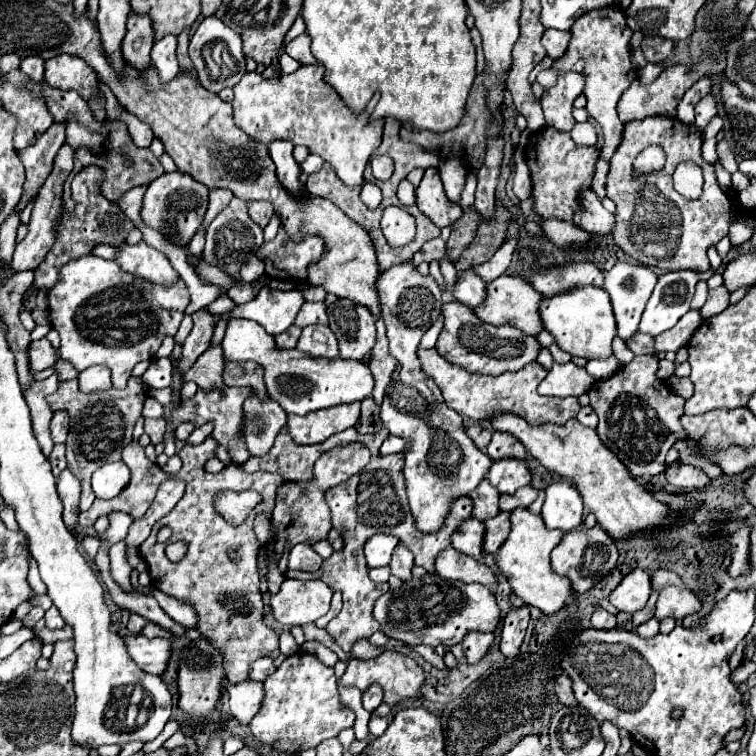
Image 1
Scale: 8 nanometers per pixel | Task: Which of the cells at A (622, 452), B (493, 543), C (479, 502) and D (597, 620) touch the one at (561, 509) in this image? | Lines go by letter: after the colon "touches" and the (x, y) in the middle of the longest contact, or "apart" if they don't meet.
A: apart
B: apart
C: apart
D: apart

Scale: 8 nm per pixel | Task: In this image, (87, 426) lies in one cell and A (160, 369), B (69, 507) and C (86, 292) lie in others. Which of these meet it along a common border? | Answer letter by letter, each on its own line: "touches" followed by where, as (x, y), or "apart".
A: touches (142, 382)
B: touches (80, 486)
C: touches (124, 387)

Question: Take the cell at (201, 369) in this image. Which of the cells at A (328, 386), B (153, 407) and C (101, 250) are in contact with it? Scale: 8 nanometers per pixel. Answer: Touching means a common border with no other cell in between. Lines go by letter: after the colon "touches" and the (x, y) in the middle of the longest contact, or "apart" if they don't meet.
A: touches (222, 351)
B: apart
C: apart

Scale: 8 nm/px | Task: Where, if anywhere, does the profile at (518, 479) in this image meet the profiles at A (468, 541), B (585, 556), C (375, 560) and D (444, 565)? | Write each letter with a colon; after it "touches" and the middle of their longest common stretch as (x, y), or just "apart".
A: apart
B: apart
C: apart
D: apart

